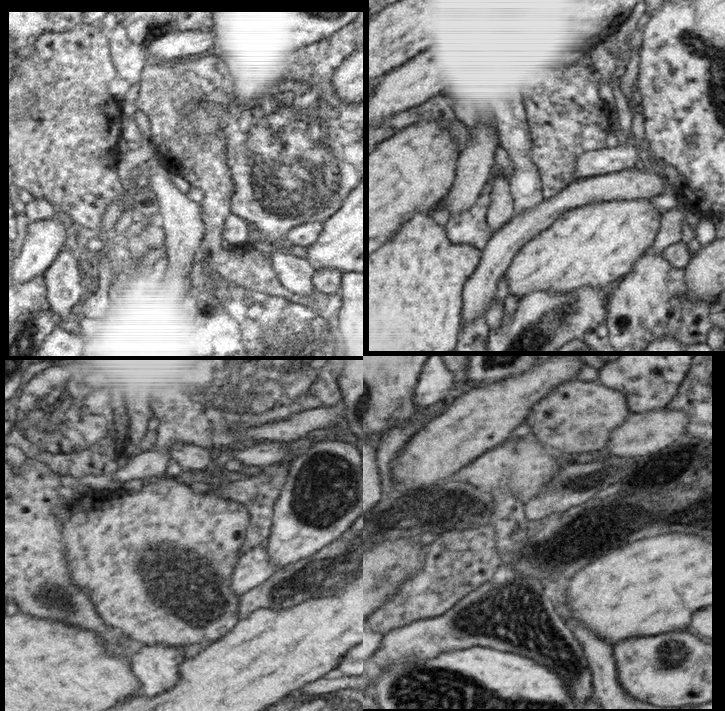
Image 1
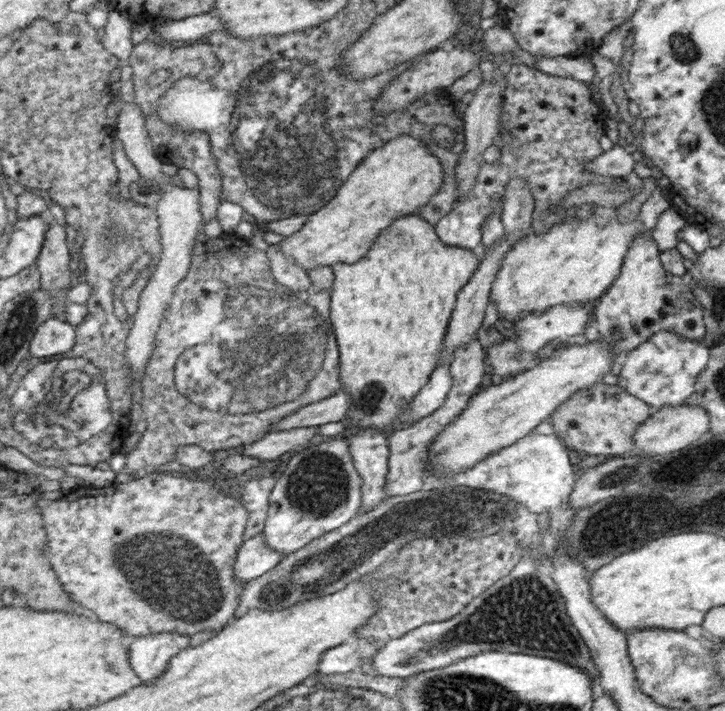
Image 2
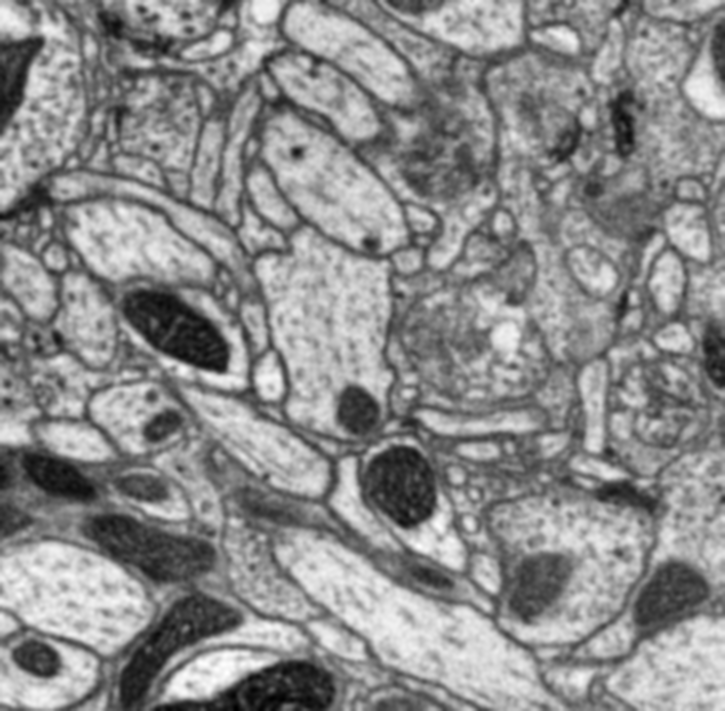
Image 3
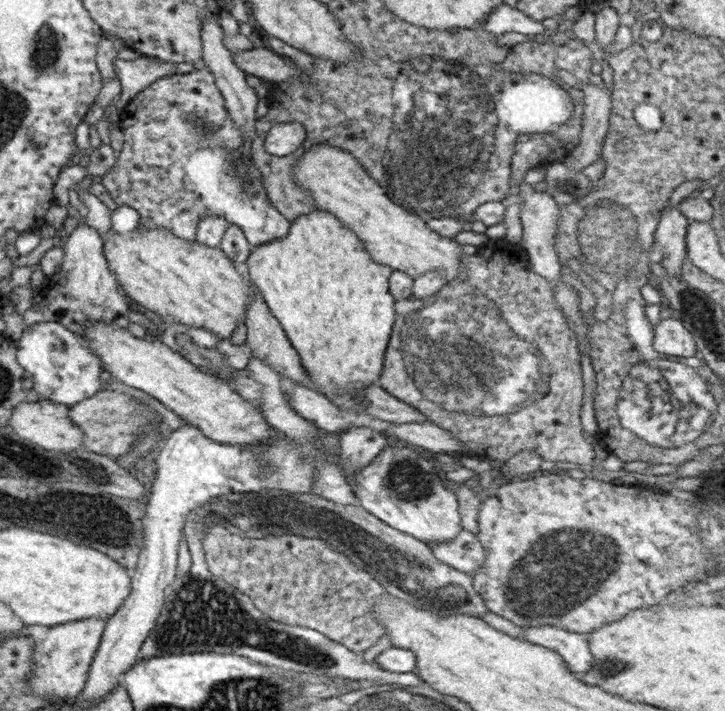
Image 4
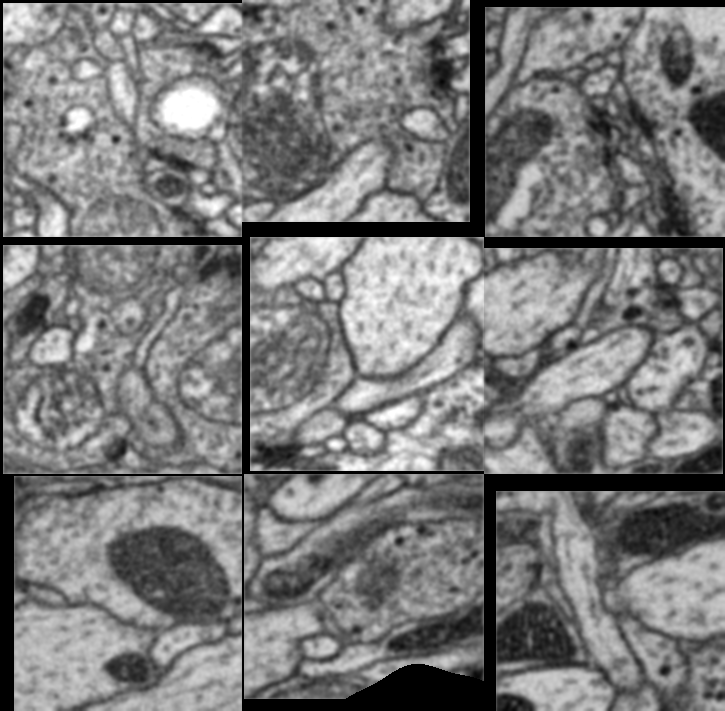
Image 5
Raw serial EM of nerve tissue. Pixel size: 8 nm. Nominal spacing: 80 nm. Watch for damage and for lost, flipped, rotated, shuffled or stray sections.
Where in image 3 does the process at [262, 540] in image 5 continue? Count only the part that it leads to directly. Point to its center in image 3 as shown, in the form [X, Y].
[485, 571]

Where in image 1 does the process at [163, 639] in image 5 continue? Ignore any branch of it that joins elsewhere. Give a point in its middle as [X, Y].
[158, 667]

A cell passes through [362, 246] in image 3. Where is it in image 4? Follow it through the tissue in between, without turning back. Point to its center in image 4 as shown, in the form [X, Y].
[392, 237]

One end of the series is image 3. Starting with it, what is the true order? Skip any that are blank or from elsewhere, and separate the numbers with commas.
3, 1, 2, 4, 5

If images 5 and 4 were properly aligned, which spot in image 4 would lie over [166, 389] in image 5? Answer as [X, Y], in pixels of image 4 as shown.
[560, 381]

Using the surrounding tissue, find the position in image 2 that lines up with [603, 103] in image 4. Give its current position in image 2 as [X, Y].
[121, 103]

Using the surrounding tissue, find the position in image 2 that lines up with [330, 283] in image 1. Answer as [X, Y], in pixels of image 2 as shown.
[322, 272]

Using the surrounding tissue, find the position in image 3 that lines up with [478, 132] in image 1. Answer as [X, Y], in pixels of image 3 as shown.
[252, 137]

